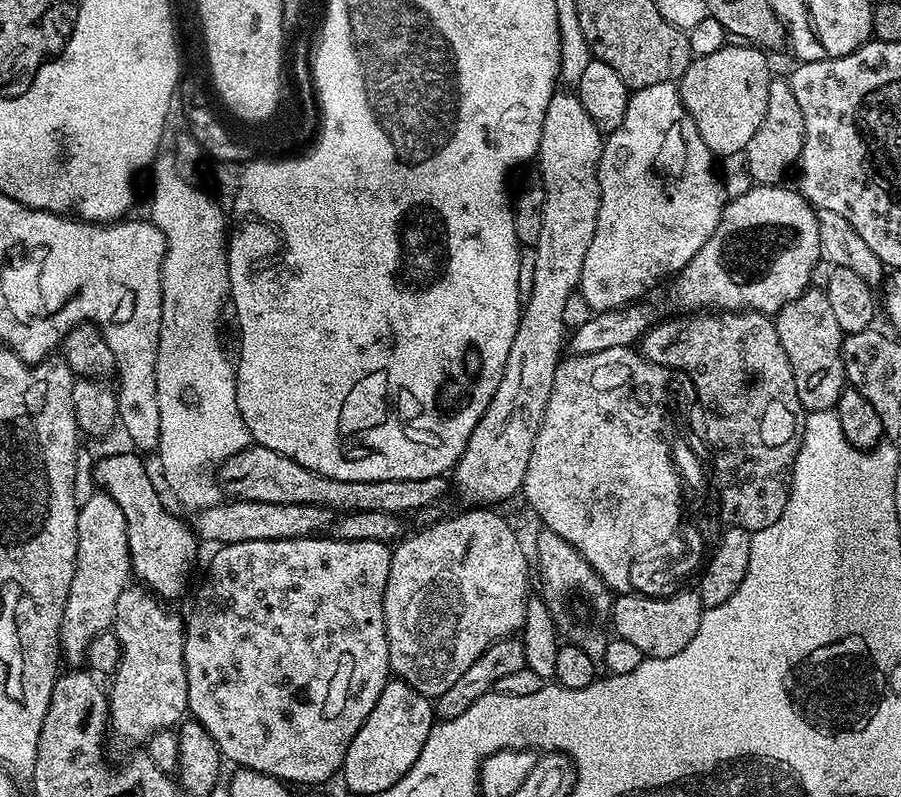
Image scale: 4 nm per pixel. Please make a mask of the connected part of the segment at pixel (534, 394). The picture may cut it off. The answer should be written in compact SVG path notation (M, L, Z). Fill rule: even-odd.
M563 90L553 92L544 111L538 153L538 161L540 160L538 175L544 182L544 209L542 210L542 234L534 245L534 290L530 290L530 298L523 301L514 342L506 358L506 370L502 374L502 382L498 382L498 390L494 390L494 398L490 398L474 434L470 434L466 450L461 454L454 469L455 491L457 488L469 500L469 505L496 506L499 500L510 499L515 492L517 495L524 487L524 475L528 469L530 454L534 448L540 424L544 420L544 407L547 406L552 393L556 368L562 359L560 348L562 352L566 344L566 327L563 324L562 312L568 296L579 285L582 262L594 238L596 219L600 209L601 151L602 133L594 126L594 122L590 122L590 114L586 114L579 95L572 93L571 96Z

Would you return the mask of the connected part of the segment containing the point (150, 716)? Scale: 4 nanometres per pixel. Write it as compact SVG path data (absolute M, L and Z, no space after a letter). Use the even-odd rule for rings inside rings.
M129 586L118 594L114 631L122 646L122 658L110 680L110 728L122 739L140 745L157 732L179 725L188 712L185 621L163 607L167 608L143 586Z

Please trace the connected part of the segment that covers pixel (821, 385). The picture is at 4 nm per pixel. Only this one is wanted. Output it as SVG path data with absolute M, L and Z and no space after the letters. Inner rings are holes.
M810 286L802 295L794 298L794 302L786 302L786 306L775 313L774 323L778 330L778 342L782 342L786 362L790 362L790 370L794 374L798 402L804 407L805 413L835 409L846 387L842 358L846 334L838 326L830 298L826 298L824 290Z

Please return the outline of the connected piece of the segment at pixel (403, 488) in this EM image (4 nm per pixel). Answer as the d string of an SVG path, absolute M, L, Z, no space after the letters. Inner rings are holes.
M253 443L219 465L218 483L229 497L275 504L313 504L339 510L344 514L377 512L400 516L414 508L428 508L450 492L444 476L417 480L339 480L311 472L306 466L286 458L281 452Z

